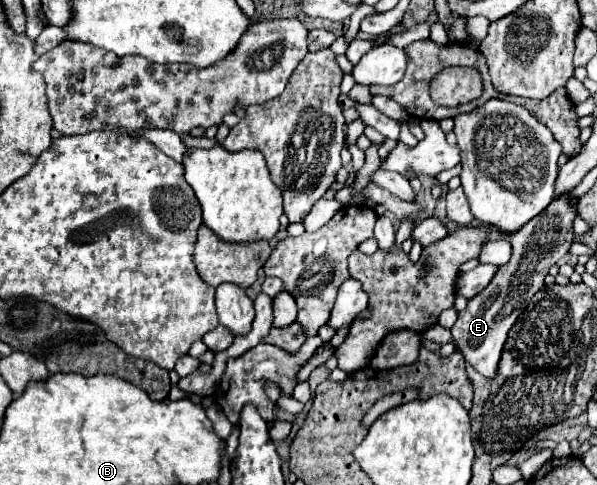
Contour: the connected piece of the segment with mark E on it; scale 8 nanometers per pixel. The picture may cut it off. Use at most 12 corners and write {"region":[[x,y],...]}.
{"region":[[554,198],[512,258],[458,312],[452,338],[494,376],[510,328],[574,242],[576,200]]}

